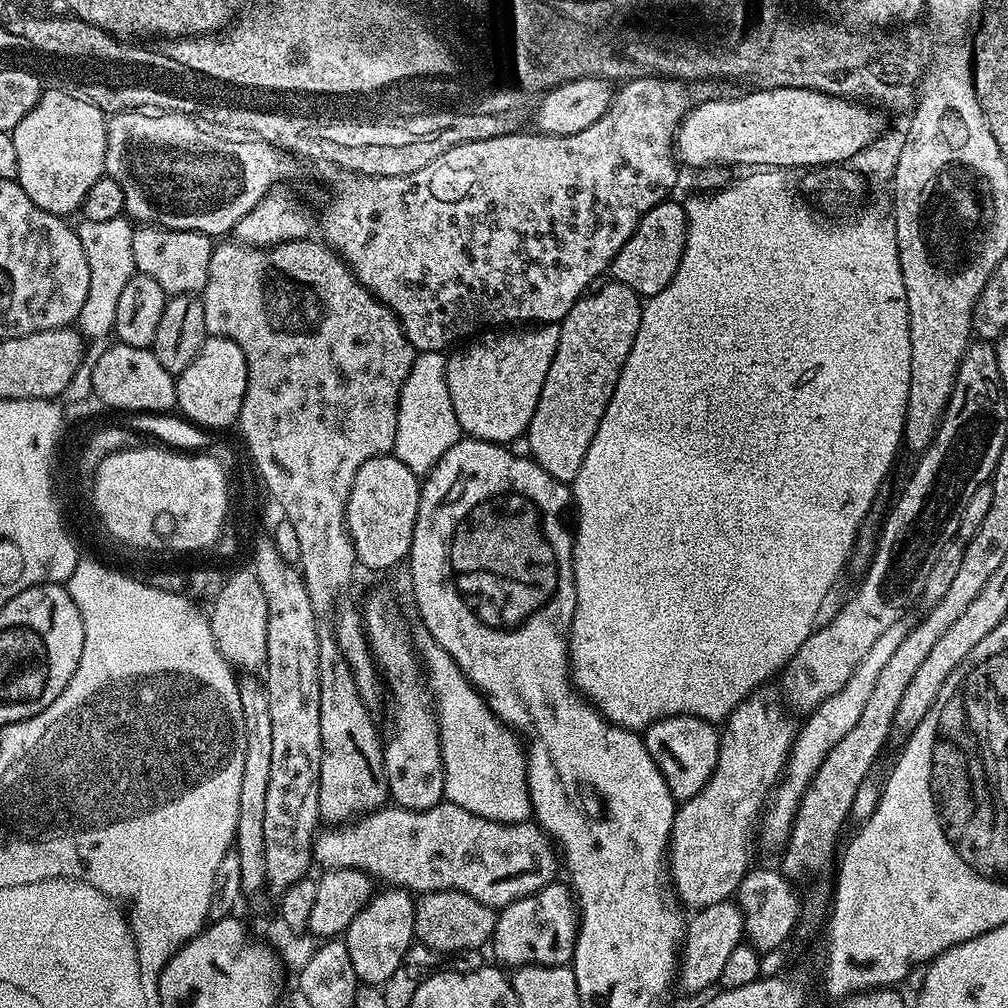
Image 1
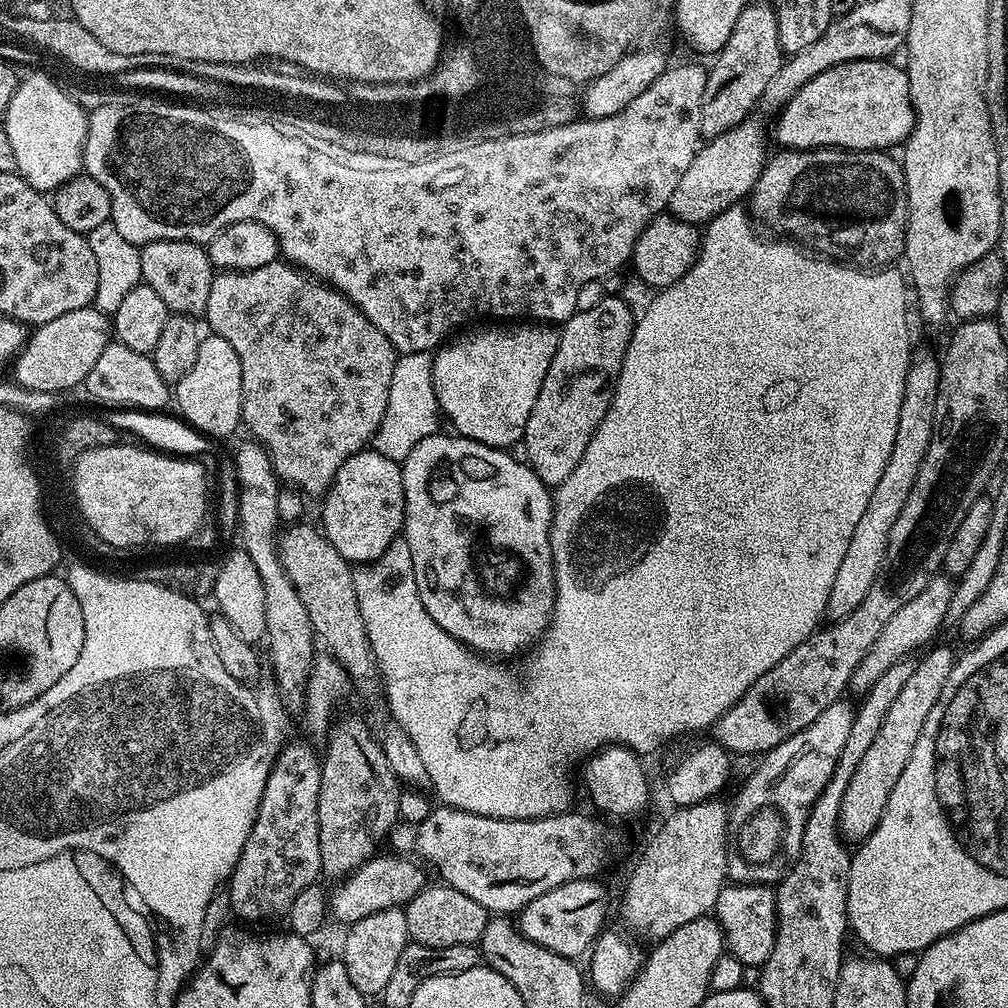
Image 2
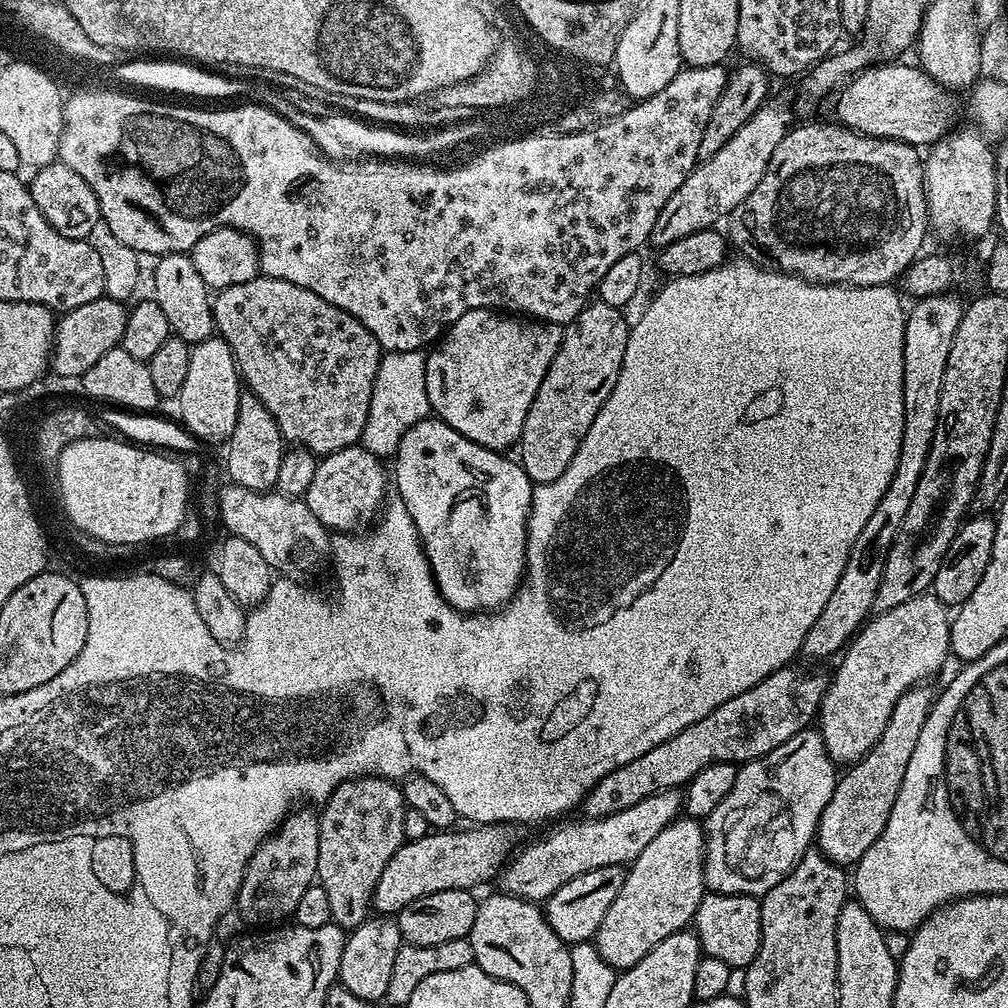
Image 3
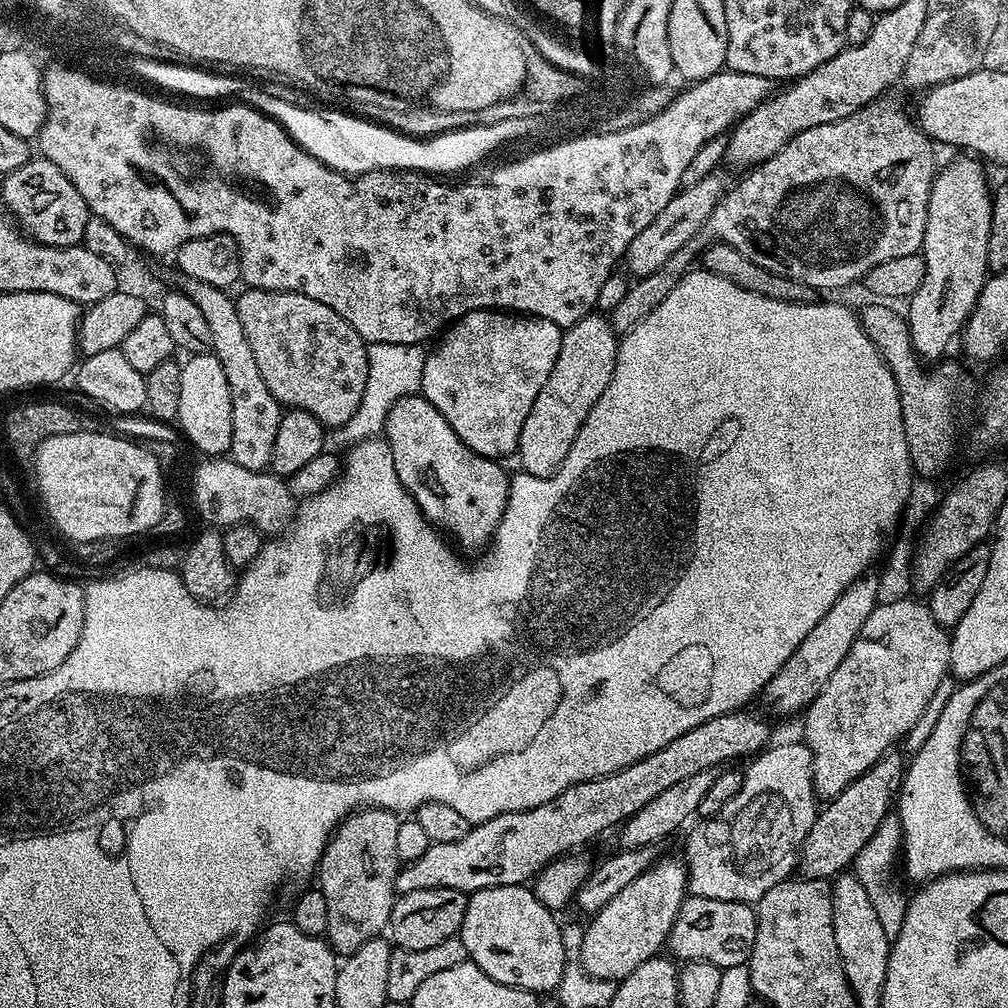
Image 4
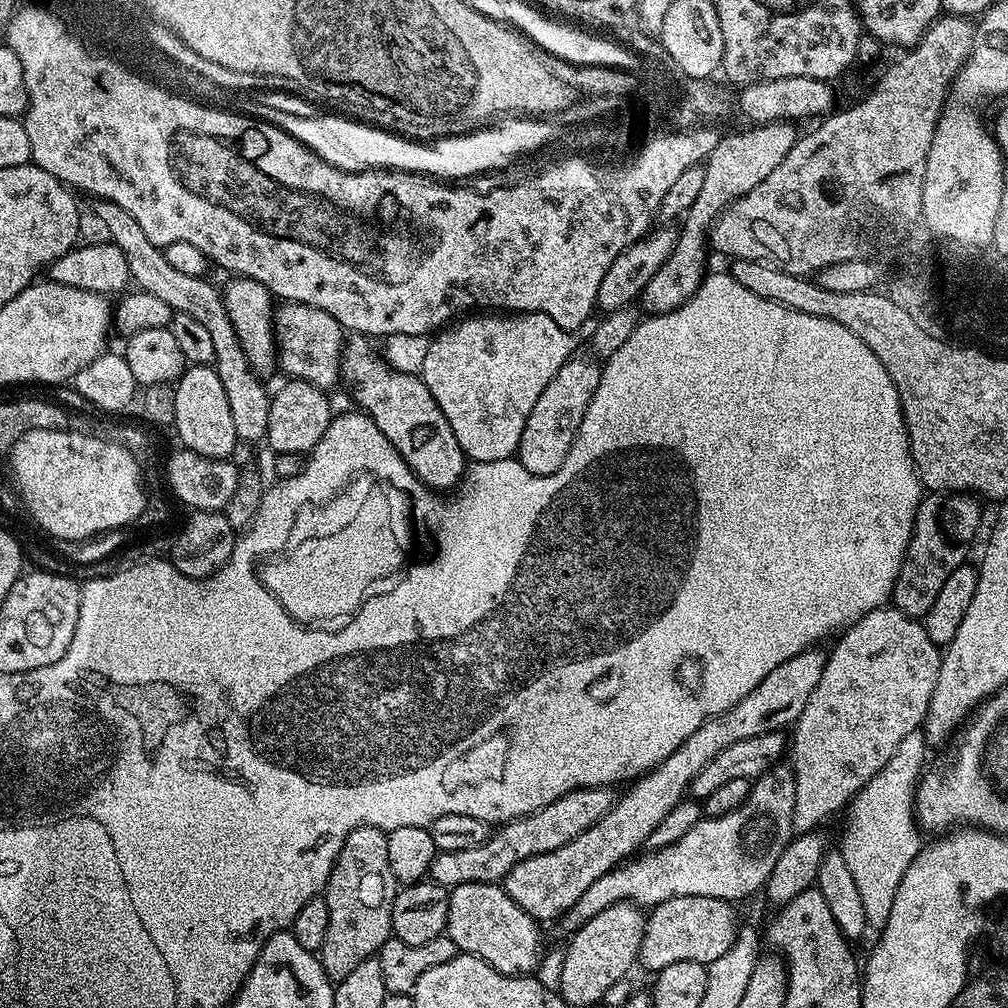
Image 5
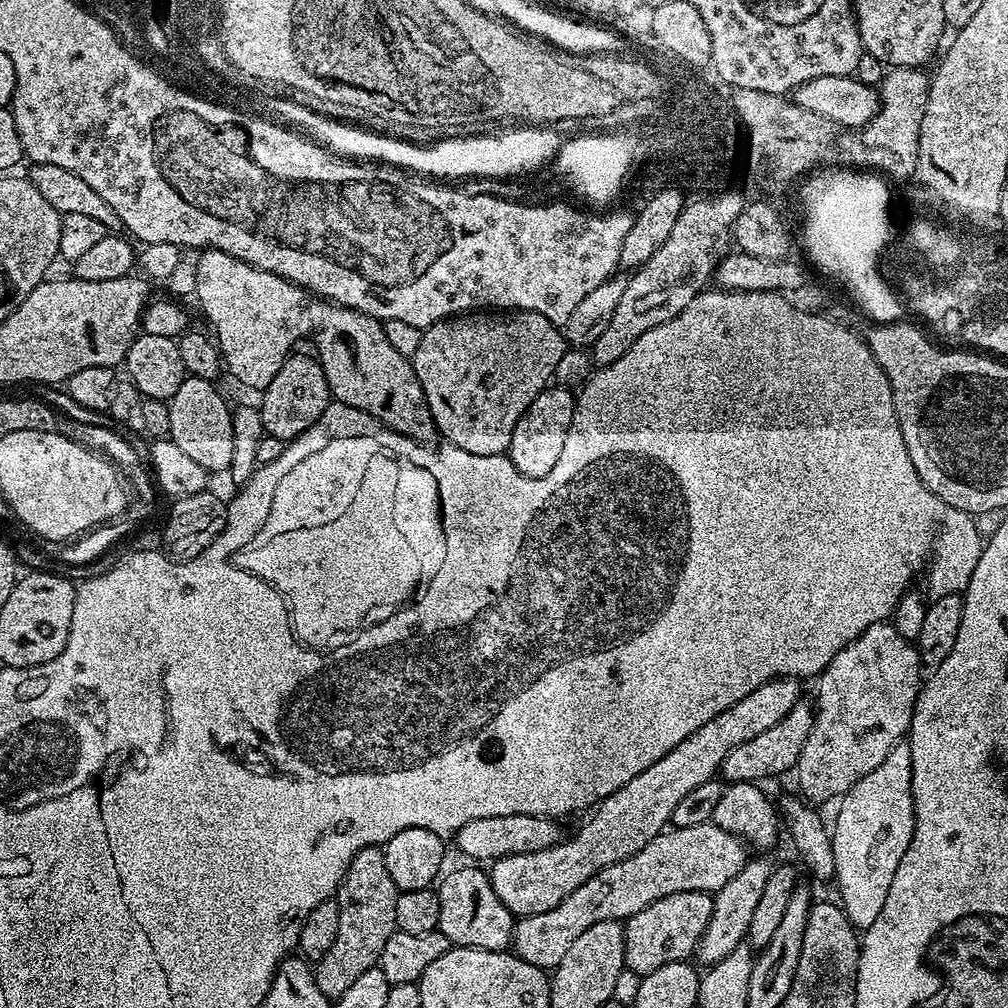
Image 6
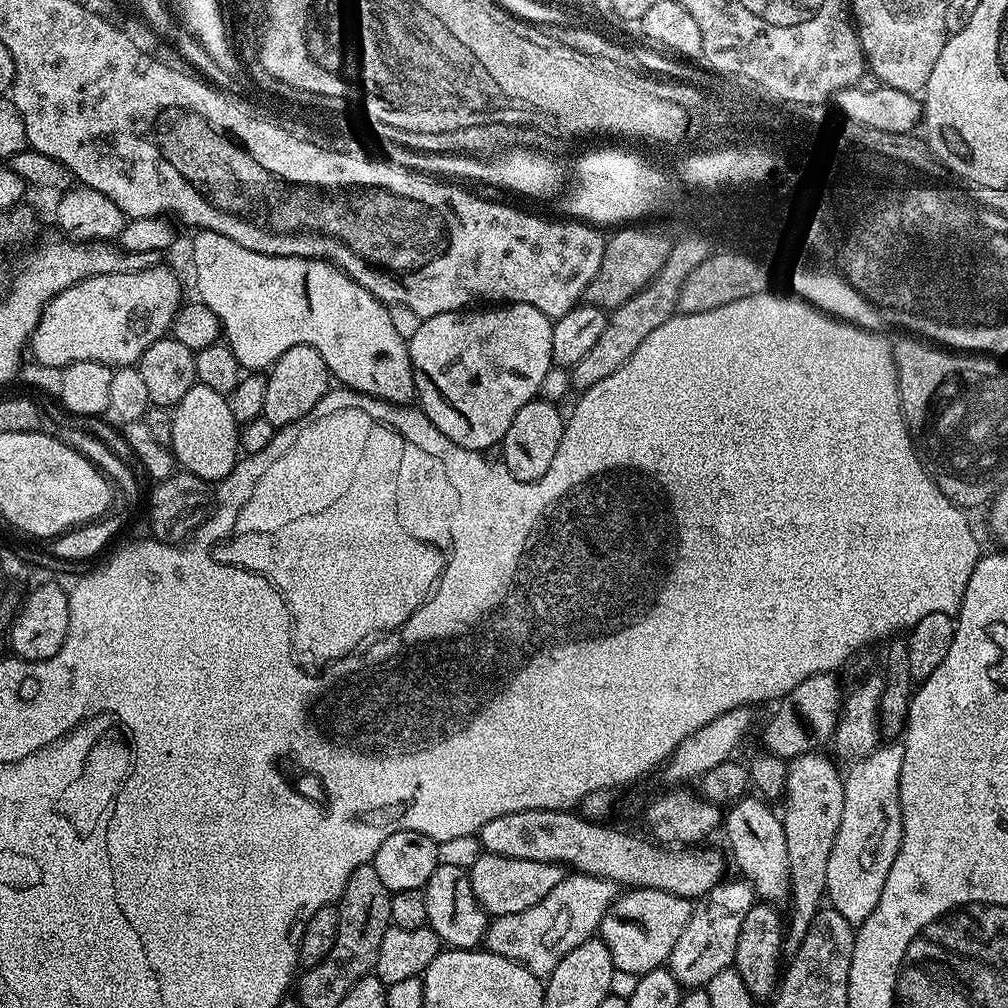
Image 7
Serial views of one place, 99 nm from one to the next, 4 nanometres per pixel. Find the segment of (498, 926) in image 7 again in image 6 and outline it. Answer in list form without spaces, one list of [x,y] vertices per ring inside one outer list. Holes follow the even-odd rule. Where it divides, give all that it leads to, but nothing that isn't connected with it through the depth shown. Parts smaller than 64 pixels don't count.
[[[711,822],[662,831],[629,860],[598,870],[590,882],[582,882],[574,894],[562,898],[554,910],[519,917],[512,925],[511,951],[521,960],[530,962],[530,966],[555,970],[574,938],[578,938],[582,930],[594,926],[594,922],[623,922],[650,906],[650,902],[675,892],[715,894],[743,870],[749,859],[749,849],[739,838]]]

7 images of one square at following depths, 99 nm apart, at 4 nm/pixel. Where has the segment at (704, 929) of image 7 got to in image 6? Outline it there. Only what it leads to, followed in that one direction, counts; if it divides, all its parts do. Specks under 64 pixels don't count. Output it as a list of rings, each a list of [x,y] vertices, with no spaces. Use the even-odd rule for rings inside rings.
[[[753,857],[745,864],[742,871],[739,871],[730,882],[726,882],[726,885],[713,895],[710,922],[707,923],[707,929],[702,934],[702,938],[697,942],[694,953],[695,959],[700,959],[704,966],[722,962],[726,954],[733,952],[739,944],[745,943],[751,915],[758,906],[759,896],[773,867],[773,863],[768,859]]]

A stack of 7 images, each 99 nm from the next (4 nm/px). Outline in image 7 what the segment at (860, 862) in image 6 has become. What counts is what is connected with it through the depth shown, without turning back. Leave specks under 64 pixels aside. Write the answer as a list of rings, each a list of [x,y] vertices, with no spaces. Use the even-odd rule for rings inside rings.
[[[900,742],[884,743],[869,756],[859,757],[853,763],[856,765],[843,777],[842,822],[826,866],[827,903],[853,926],[866,922],[874,906],[878,906],[882,886],[886,886],[886,874],[890,874],[890,866],[894,866],[902,842],[900,775],[904,745]]]

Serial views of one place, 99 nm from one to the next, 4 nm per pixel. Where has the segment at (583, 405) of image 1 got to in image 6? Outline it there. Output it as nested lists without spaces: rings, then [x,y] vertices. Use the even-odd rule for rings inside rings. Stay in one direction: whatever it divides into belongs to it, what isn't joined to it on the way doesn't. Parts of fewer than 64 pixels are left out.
[[[549,386],[540,392],[538,398],[530,402],[522,418],[518,418],[518,426],[514,426],[514,434],[506,453],[512,466],[526,478],[542,478],[550,474],[562,454],[562,446],[566,443],[566,434],[570,430],[575,409],[576,396],[567,387]]]

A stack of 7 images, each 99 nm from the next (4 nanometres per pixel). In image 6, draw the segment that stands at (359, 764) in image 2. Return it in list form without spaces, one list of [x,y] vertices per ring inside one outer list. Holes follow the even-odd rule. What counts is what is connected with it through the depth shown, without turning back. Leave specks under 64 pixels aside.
[[[376,846],[358,850],[334,897],[338,906],[338,934],[334,938],[334,946],[326,950],[314,968],[316,985],[322,994],[330,998],[346,994],[347,988],[361,974],[379,965],[386,938],[397,931],[394,914],[397,895],[398,889],[386,870],[383,851]]]

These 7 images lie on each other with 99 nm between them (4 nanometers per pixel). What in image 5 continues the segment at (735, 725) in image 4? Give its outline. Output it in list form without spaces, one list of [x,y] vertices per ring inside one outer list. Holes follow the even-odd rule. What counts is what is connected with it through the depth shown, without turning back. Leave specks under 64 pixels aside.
[[[611,787],[575,788],[573,792],[568,792],[562,798],[550,802],[550,806],[542,806],[542,810],[499,825],[489,835],[485,844],[479,844],[470,850],[437,852],[436,857],[432,859],[431,883],[455,886],[466,882],[495,884],[503,881],[506,873],[514,866],[518,866],[518,862],[534,858],[538,854],[550,854],[550,850],[558,850],[558,846],[574,842],[578,834],[597,824],[613,806],[612,792]]]

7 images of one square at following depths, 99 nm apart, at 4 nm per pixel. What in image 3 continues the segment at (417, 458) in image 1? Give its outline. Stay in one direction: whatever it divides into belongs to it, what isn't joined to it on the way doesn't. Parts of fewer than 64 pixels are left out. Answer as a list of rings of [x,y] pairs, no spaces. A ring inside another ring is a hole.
[[[384,352],[378,366],[378,378],[374,378],[374,390],[370,394],[370,410],[366,414],[366,426],[358,441],[359,447],[381,458],[395,457],[402,442],[402,434],[418,422],[429,419],[426,394],[426,356],[418,352]]]

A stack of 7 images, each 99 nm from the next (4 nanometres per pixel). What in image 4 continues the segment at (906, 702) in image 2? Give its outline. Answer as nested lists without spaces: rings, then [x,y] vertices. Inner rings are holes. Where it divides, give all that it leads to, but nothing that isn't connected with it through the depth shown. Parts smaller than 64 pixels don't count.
[[[899,751],[887,752],[866,774],[852,780],[842,794],[827,801],[817,811],[814,826],[806,834],[804,844],[798,853],[798,872],[805,880],[823,880],[835,878],[855,865],[862,846],[866,846],[874,830],[884,819],[888,808],[893,807],[897,799],[900,782],[906,771],[906,760],[899,756]]]

